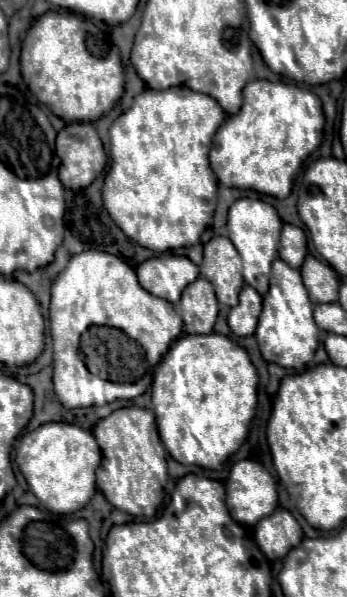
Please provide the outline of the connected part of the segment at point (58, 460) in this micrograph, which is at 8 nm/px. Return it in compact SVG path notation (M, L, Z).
M48 422L24 434L16 446L16 462L34 496L56 514L72 514L88 504L96 492L94 472L102 460L92 432L66 422Z

